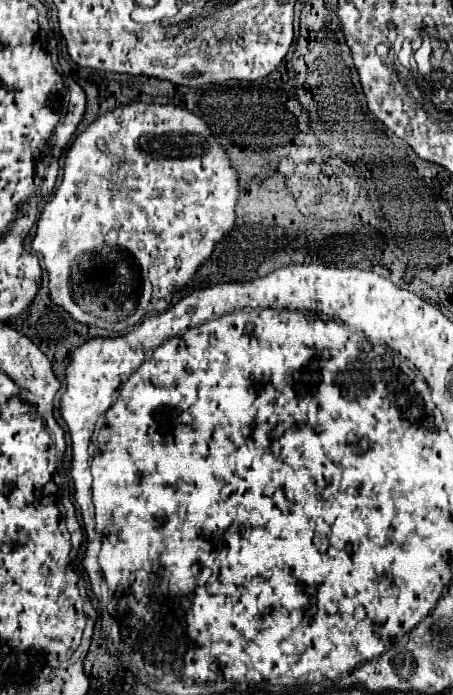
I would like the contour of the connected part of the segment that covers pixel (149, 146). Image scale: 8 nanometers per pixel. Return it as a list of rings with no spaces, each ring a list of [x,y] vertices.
[[[135,101],[99,115],[91,123],[91,127],[87,127],[81,135],[75,137],[73,145],[69,147],[65,157],[63,183],[53,193],[53,199],[47,201],[43,211],[39,213],[37,231],[31,241],[33,253],[43,255],[43,263],[49,279],[49,299],[61,309],[65,309],[77,323],[95,325],[115,333],[125,333],[127,329],[139,325],[149,313],[163,313],[169,307],[173,293],[181,291],[195,277],[195,273],[211,257],[215,243],[219,243],[233,229],[237,199],[239,199],[239,175],[231,167],[229,153],[213,135],[209,125],[195,113],[181,109],[177,105],[157,105],[157,103],[147,105],[143,101]]]

